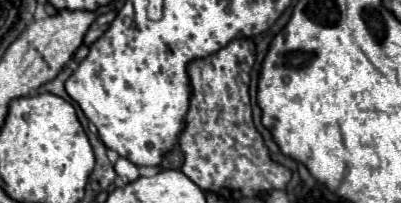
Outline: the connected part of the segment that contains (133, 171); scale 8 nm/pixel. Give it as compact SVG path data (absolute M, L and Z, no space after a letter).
M118 158L118 162L114 164L114 170L116 170L116 174L124 180L124 182L134 182L140 174L138 174L138 166L136 164L132 164L132 162L128 162L126 158Z

